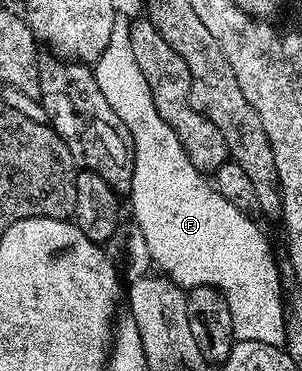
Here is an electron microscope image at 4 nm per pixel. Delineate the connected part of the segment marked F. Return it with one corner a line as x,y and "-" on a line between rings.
116,16
113,20
113,32
109,44
93,66
97,88
109,100
109,108
121,116
125,128
131,137
131,147
135,153
133,184
129,191
131,198
130,217
141,228
149,256
160,275
166,276
178,286
216,286
229,300
229,313
233,316
233,332
236,342
256,342
270,346
283,346
286,340
285,304
283,308
283,285
280,277
280,263
263,235
263,230
254,222
252,215
241,208
233,208
225,196
216,190
208,175
198,170
189,160
185,148
180,144
177,132
165,124
155,114
155,105
151,102
149,84
137,68
137,56
133,56
131,43
131,22

